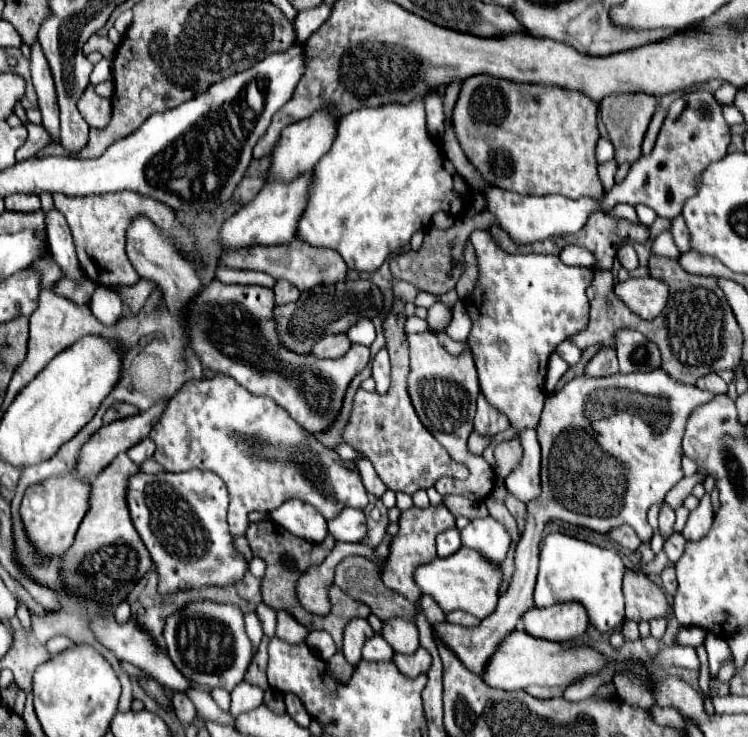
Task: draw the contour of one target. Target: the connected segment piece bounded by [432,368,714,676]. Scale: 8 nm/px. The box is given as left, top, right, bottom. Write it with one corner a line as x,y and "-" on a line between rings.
662,368
646,374
632,372
632,374
612,374
604,378
578,376
570,380
560,392
550,394
546,398
546,406
540,424
536,428
538,442
542,446
542,468
540,468
542,492
540,498
526,504
526,528
516,548
516,572
510,580
510,586
500,596
498,608
492,612
492,616
482,620
478,626
464,628
448,622
434,624
432,626
434,636
438,636
444,644
448,644
468,670
482,676
488,658
492,658
492,654
496,652
496,646
500,646
500,642
514,630
520,614
524,614
534,602
532,594
534,594
536,572
538,572
538,544
544,526
552,518
566,518
566,522
592,528
600,534
608,534
610,530
628,524
636,530
642,542
648,542
654,532
646,520
648,508
652,504
664,502
666,492
674,484
678,484
684,476
680,460
684,456
682,436
684,436
688,414
692,414
696,406
702,406
712,398
714,398
712,392
704,392
696,386
688,386
672,380

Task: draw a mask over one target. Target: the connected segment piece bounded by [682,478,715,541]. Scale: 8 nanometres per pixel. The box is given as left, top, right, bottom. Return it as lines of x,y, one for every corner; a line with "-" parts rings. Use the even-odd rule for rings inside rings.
708,478
703,482
706,494
700,499
698,507
690,512
688,520
682,531
682,535
687,541
698,541
712,527
714,511
711,503
710,494
715,487
713,478

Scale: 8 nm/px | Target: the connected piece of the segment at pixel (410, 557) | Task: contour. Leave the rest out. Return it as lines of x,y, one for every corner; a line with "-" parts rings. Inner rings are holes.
430,506
426,510
420,508
410,508
402,512
400,516
400,532
390,544
390,554
386,558
386,568
384,568
384,584
390,590
396,590
398,594
406,596
412,604
420,604
420,588
414,584
412,574
416,572
416,566
422,566
424,562
430,562
430,554
436,554
436,544
434,538
456,526
456,518
450,514
446,506

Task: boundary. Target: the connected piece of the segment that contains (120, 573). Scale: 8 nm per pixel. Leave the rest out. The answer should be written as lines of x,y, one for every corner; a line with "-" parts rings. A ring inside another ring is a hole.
118,454
112,464
92,480
90,510
76,532
72,548
64,554
62,578
68,592
96,600
100,606
114,608
126,600
128,592
152,566
150,554
130,522
130,510
126,504
128,474
136,472
140,472
140,466
136,466
126,454

